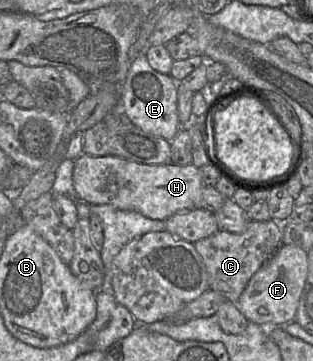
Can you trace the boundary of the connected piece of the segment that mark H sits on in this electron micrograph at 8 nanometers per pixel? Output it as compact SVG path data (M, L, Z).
M82 153L73 168L75 200L90 205L110 205L163 220L181 211L198 207L203 188L200 171L192 164L146 165L115 156L90 156Z

